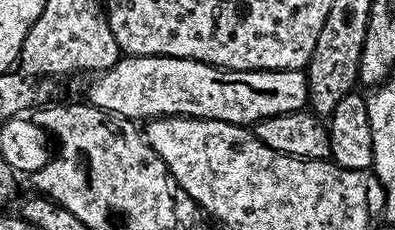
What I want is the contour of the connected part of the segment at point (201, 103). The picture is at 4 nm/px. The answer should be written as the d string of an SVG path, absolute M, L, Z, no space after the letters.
M133 55L122 57L109 69L99 72L88 87L87 102L133 121L159 119L162 115L190 115L194 119L221 119L227 123L254 125L266 117L308 107L308 77L299 71L227 71L193 59L175 59L165 55Z

